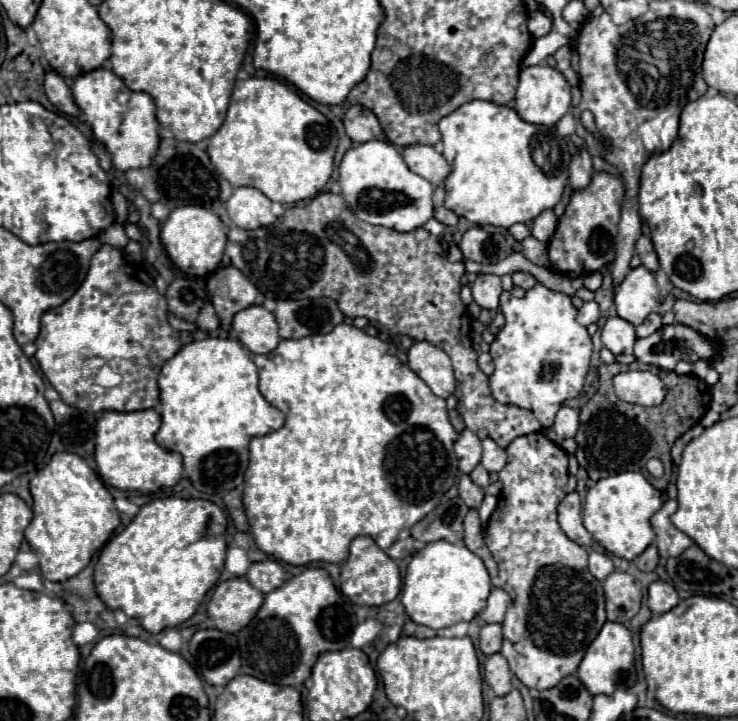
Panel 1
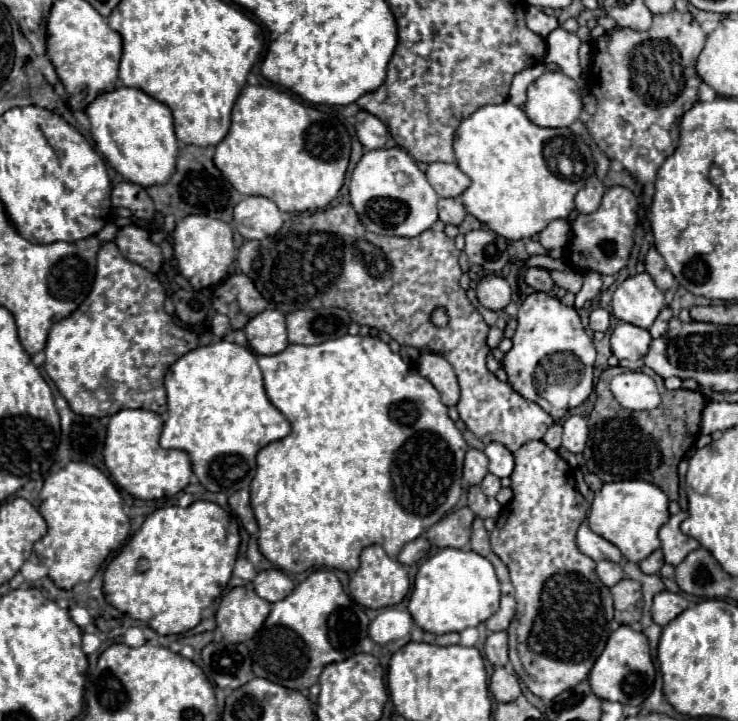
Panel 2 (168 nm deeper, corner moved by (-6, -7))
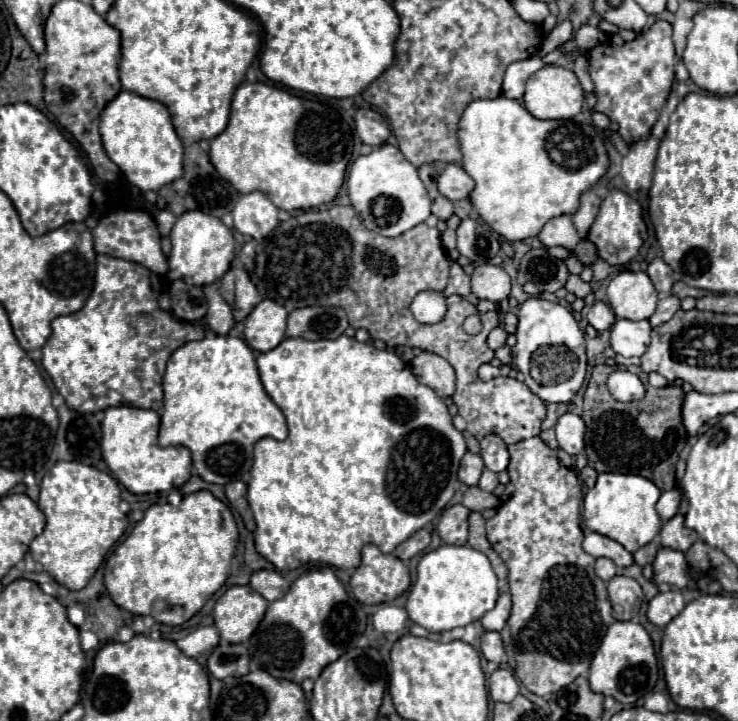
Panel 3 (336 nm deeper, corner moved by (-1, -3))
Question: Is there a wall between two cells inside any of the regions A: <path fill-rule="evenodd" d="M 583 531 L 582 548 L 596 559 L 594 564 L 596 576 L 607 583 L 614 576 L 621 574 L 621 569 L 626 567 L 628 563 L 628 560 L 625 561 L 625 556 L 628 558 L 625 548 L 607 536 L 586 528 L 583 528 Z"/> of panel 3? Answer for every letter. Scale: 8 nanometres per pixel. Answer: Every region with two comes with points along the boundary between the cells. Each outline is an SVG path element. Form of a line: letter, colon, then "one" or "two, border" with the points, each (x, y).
A: two, border (595, 558), (601, 556), (608, 557), (620, 569)

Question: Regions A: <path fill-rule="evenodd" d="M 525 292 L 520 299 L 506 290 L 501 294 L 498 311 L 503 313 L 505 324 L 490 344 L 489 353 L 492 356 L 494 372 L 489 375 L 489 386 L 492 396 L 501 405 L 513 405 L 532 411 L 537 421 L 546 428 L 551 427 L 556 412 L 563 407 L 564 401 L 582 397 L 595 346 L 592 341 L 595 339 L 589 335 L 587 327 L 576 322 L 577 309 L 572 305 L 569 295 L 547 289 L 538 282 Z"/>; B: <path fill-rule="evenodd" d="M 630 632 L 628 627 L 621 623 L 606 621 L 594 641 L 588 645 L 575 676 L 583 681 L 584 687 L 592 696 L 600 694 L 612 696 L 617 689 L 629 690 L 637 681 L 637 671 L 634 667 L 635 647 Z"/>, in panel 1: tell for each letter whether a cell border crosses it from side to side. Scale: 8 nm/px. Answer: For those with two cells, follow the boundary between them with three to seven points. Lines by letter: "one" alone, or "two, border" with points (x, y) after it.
A: one
B: one

